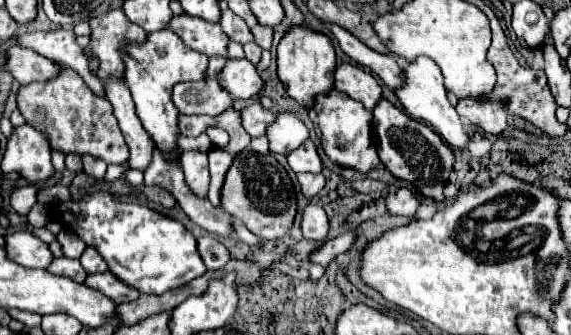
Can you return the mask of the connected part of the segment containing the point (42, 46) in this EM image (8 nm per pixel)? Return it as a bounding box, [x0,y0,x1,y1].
[16,28,106,98]

